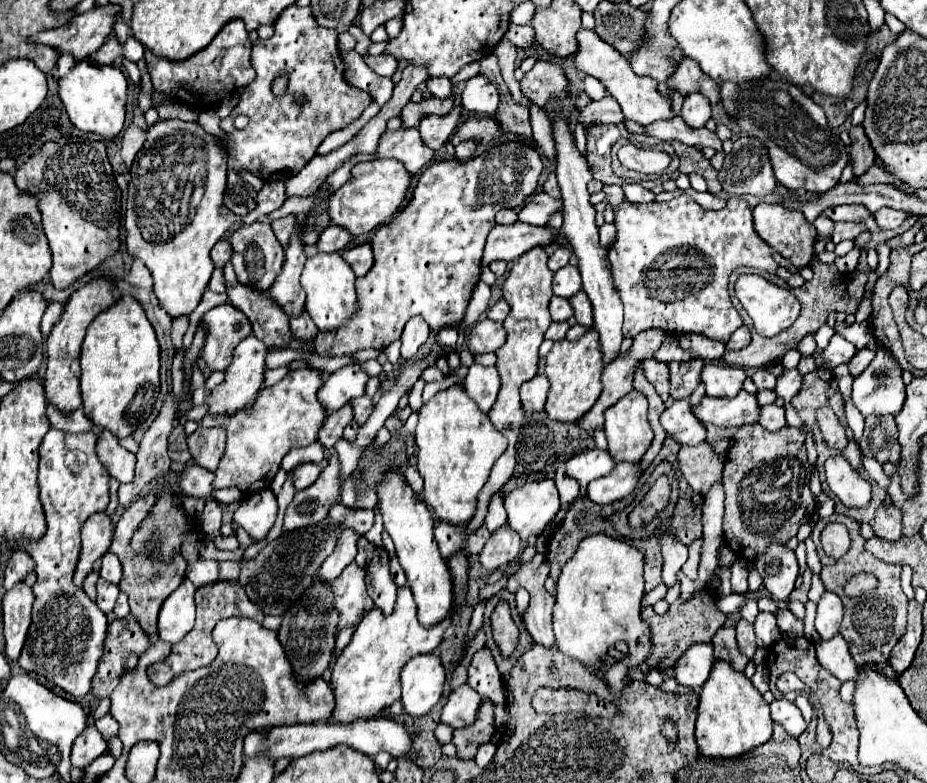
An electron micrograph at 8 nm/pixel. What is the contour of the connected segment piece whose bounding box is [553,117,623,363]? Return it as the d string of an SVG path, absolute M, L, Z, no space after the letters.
M557 117L553 121L553 139L557 143L557 181L561 187L561 197L563 197L563 227L561 231L571 243L573 253L577 255L577 267L581 271L583 279L583 291L587 293L591 305L593 305L593 329L599 333L599 343L601 343L601 353L603 361L611 363L621 349L623 333L623 303L617 295L617 289L613 285L611 269L609 269L609 259L607 259L607 249L599 245L599 233L595 225L595 209L589 203L589 193L587 193L587 183L593 179L589 165L585 157L577 151L577 147L571 141L569 125Z

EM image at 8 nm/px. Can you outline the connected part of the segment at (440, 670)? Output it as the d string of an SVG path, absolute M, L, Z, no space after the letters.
M433 653L413 657L401 671L403 707L409 715L425 715L443 695L445 667Z

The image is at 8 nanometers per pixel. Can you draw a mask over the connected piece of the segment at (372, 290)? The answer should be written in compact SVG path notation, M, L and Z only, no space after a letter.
M509 141L509 143L501 143L497 147L493 147L491 151L487 153L481 153L469 161L441 161L441 163L433 163L429 165L423 175L419 177L419 183L415 187L415 193L413 193L413 199L409 201L409 205L397 213L389 223L381 225L373 239L371 239L371 247L373 247L373 255L375 255L375 263L371 267L371 271L365 275L365 277L359 277L357 279L357 303L361 305L361 309L357 309L357 317L353 317L353 321L349 321L349 325L345 325L345 329L335 329L333 333L317 333L315 337L315 353L319 355L327 355L327 357L341 357L341 355L353 355L361 349L385 349L389 343L397 341L401 337L401 331L405 327L405 323L415 317L415 315L421 315L427 325L433 329L433 331L439 331L443 327L457 327L461 321L463 321L463 315L465 315L465 309L469 305L469 299L471 299L471 293L473 293L473 287L477 285L479 281L479 275L481 275L481 255L483 255L483 247L485 247L485 239L487 239L487 233L489 229L493 229L495 225L495 213L501 211L501 209L519 209L521 205L525 205L525 201L535 193L537 185L539 185L539 175L543 171L543 161L541 161L541 155L537 153L537 149L531 145L531 143L521 143L521 141Z

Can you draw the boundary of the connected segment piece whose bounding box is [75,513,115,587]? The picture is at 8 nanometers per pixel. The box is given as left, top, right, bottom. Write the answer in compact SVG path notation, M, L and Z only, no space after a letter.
M95 513L89 517L83 525L81 537L83 537L83 549L81 549L81 559L77 565L75 573L75 585L81 587L83 579L91 571L91 565L95 559L103 557L109 551L111 539L113 539L113 523L107 513Z

